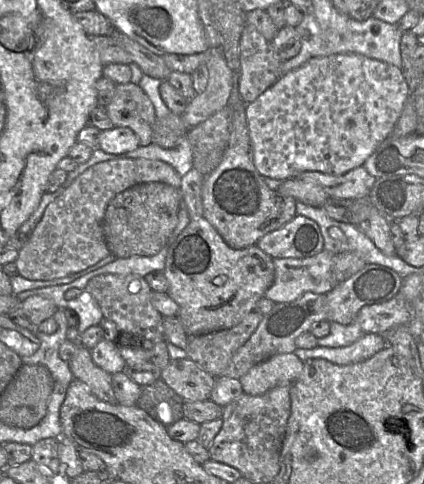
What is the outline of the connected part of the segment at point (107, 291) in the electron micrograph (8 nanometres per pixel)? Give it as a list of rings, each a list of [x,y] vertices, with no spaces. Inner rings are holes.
[[[137,274],[97,275],[88,282],[86,290],[98,303],[103,317],[114,322],[119,332],[133,333],[154,343],[165,340],[163,316],[152,305],[152,290],[144,277]]]

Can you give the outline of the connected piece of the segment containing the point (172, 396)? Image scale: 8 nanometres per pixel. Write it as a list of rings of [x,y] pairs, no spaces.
[[[161,378],[150,385],[140,387],[140,396],[136,405],[152,419],[167,428],[184,418],[185,400],[166,385]]]

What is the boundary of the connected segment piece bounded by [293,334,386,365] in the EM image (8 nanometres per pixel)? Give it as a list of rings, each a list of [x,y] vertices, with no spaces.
[[[365,334],[349,346],[340,348],[315,347],[296,348],[293,352],[303,362],[309,359],[326,359],[337,365],[355,364],[364,361],[385,348],[386,341],[381,334]]]

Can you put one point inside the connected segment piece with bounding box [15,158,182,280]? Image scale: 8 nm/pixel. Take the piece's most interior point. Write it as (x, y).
(69, 238)

